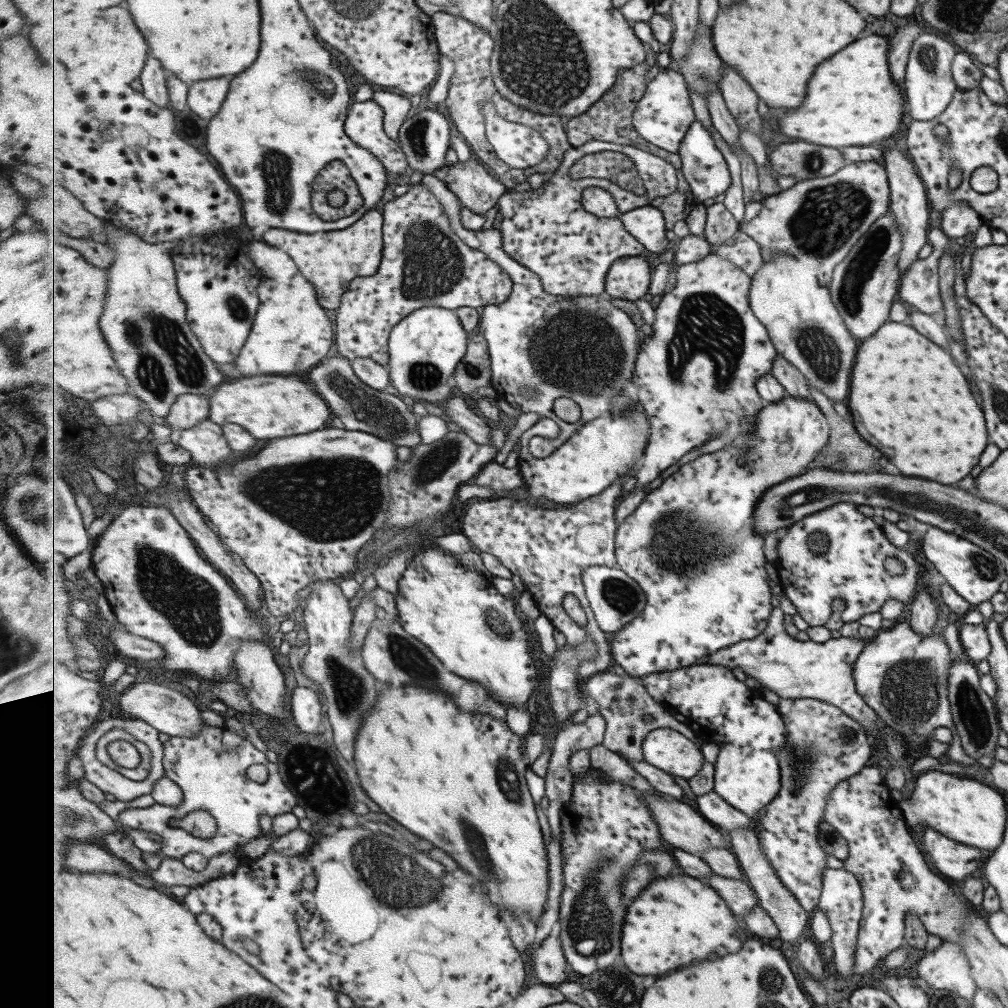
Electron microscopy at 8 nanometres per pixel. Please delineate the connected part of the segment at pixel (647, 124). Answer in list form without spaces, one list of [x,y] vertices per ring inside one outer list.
[[[674,66],[661,69],[650,80],[646,95],[639,101],[634,112],[634,125],[637,132],[659,148],[677,153],[687,131],[696,121],[694,107],[691,106],[691,94],[684,75]]]

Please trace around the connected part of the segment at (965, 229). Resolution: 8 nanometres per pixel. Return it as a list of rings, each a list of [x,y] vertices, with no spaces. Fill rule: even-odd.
[[[953,204],[940,213],[940,229],[945,237],[953,240],[975,232],[984,224],[973,208],[967,208],[967,204]]]

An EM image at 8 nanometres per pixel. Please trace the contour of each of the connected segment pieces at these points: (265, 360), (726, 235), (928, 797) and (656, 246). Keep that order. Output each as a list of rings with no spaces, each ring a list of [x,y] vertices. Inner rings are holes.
[[[252,240],[251,260],[259,265],[263,282],[254,327],[234,366],[243,377],[256,375],[305,375],[325,360],[335,343],[333,322],[318,301],[315,285],[298,270],[291,256],[263,241]]]
[[[714,204],[707,208],[708,217],[706,218],[705,231],[703,236],[709,242],[723,242],[735,236],[741,228],[739,220],[733,218],[729,210],[725,210],[725,204]]]
[[[941,771],[925,772],[917,776],[911,798],[901,800],[898,805],[909,826],[925,824],[949,840],[992,852],[1002,841],[1006,823],[1006,802],[999,794],[1002,793],[975,780],[953,778],[949,773],[943,774]]]
[[[643,206],[622,215],[626,229],[651,253],[663,253],[674,242],[667,238],[667,220],[661,209]]]

